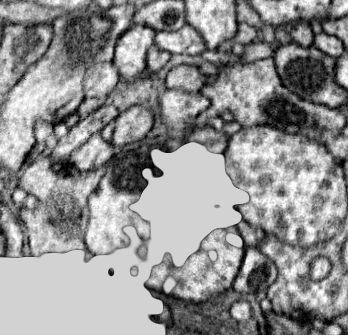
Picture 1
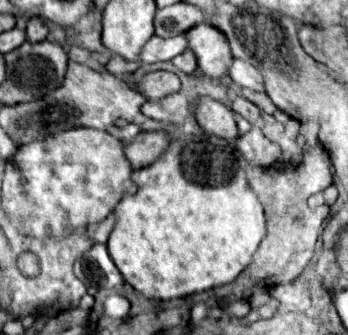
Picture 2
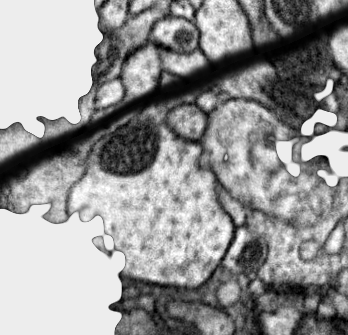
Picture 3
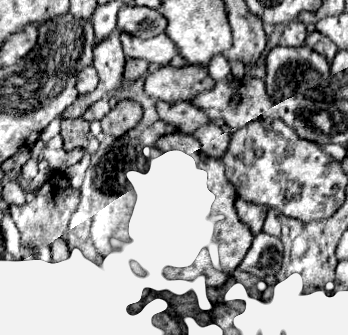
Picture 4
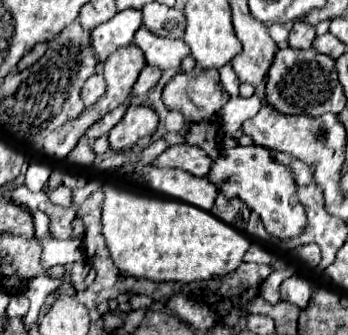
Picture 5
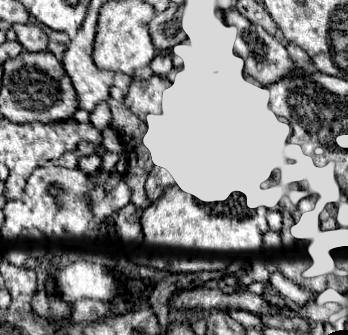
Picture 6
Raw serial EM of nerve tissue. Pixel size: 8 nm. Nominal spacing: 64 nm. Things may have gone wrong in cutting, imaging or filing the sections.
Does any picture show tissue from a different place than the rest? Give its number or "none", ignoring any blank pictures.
none

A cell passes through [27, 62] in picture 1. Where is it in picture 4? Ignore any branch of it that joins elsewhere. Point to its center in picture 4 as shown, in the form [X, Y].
[21, 44]

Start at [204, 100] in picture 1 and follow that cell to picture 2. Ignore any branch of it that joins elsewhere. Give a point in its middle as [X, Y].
[171, 110]

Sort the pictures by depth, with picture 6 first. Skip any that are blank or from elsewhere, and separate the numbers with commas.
6, 5, 4, 3, 2, 1

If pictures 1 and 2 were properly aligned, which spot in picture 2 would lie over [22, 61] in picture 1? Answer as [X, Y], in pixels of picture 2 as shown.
[329, 60]

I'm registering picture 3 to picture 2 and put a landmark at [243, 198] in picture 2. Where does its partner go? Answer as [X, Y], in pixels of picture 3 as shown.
[92, 181]

